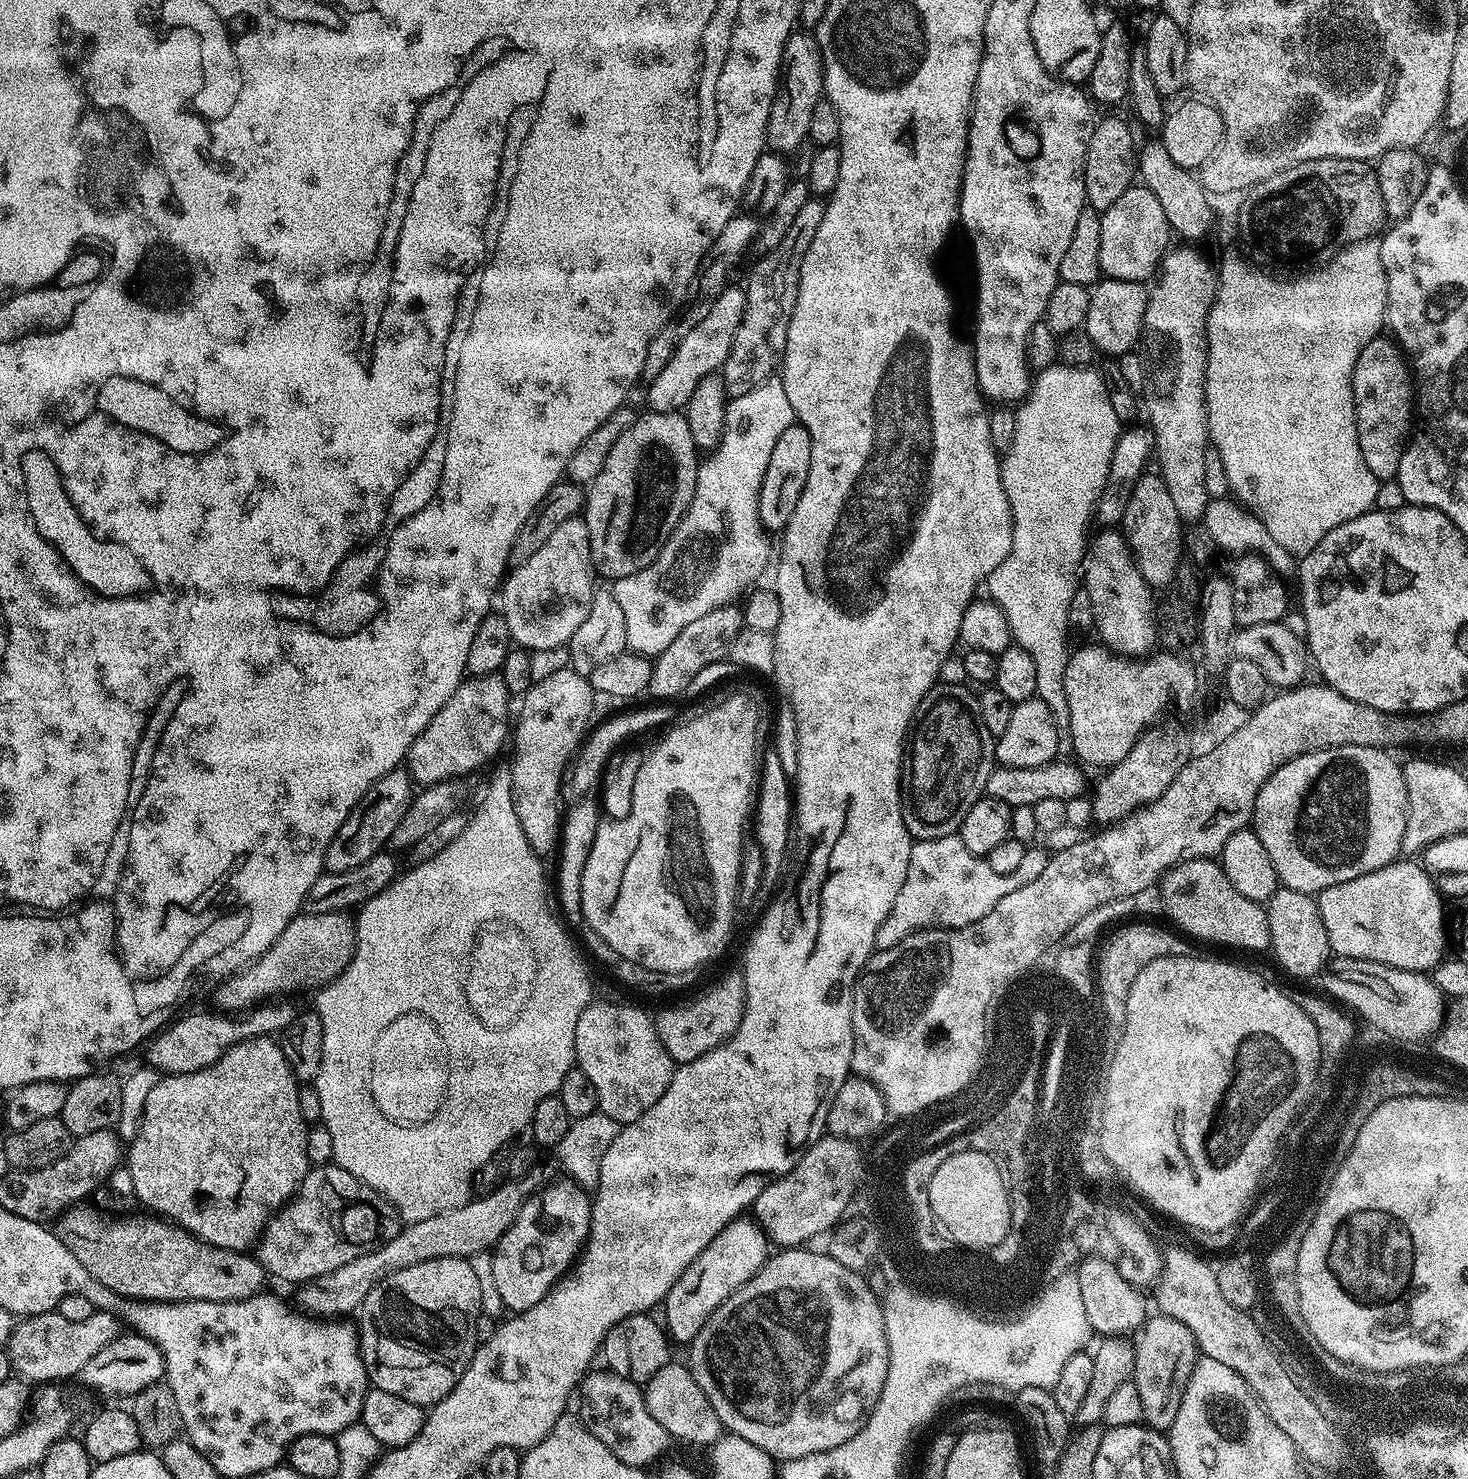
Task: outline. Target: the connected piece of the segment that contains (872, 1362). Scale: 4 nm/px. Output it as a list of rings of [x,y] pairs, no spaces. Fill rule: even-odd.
[[[804,1246],[784,1248],[777,1254],[769,1255],[761,1268],[742,1285],[737,1292],[730,1294],[722,1306],[714,1310],[712,1317],[702,1326],[702,1330],[692,1339],[687,1349],[687,1367],[692,1369],[692,1376],[702,1386],[702,1394],[710,1398],[710,1406],[714,1406],[714,1414],[718,1414],[721,1425],[731,1435],[746,1438],[746,1442],[754,1442],[758,1450],[762,1450],[773,1461],[783,1462],[802,1458],[819,1452],[832,1452],[842,1442],[854,1438],[860,1427],[864,1425],[872,1407],[880,1401],[882,1386],[888,1373],[888,1326],[883,1320],[883,1310],[879,1298],[871,1290],[867,1279],[858,1272],[848,1269],[834,1258],[826,1255],[808,1253]]]

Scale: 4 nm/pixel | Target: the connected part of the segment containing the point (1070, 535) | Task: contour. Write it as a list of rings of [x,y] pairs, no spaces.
[[[1061,363],[1046,368],[1031,381],[1028,395],[1019,405],[1021,408],[1015,409],[1014,442],[1003,453],[1000,462],[1002,486],[1012,511],[1012,549],[986,581],[987,595],[1004,611],[1006,622],[1010,622],[1013,641],[1034,658],[1034,670],[1038,674],[1036,695],[1050,706],[1064,742],[1070,741],[1070,706],[1066,706],[1066,686],[1062,686],[1070,655],[1070,602],[1084,563],[1088,520],[1090,524],[1098,498],[1106,486],[1110,458],[1122,431],[1122,422],[1118,414],[1114,414],[1114,406],[1110,406],[1109,385],[1104,385],[1103,378],[1092,371],[1091,367],[1068,368]]]

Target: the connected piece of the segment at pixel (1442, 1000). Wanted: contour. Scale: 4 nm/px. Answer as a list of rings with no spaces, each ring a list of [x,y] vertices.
[[[1336,958],[1323,973],[1323,980],[1323,991],[1333,1001],[1396,1040],[1435,1037],[1446,1020],[1446,998],[1436,983],[1423,972],[1407,972],[1369,960]]]

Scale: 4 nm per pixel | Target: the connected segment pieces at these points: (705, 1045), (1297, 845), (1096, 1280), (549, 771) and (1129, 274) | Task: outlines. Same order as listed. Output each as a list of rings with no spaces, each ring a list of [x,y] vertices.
[[[739,971],[724,976],[709,992],[701,994],[697,1000],[689,1004],[676,1004],[673,1008],[664,1008],[655,1013],[656,1033],[666,1046],[670,1058],[677,1065],[694,1062],[694,1058],[702,1058],[710,1050],[724,1043],[736,1032],[741,1017],[744,1016],[744,977]]]
[[[1338,746],[1318,750],[1310,754],[1302,754],[1286,766],[1279,768],[1262,786],[1252,811],[1251,827],[1262,838],[1262,846],[1266,846],[1266,854],[1270,854],[1270,862],[1274,862],[1277,881],[1290,890],[1298,890],[1309,894],[1318,894],[1330,886],[1338,886],[1338,882],[1350,882],[1350,878],[1358,878],[1362,874],[1370,874],[1374,870],[1382,870],[1382,866],[1392,863],[1402,852],[1402,838],[1406,834],[1406,784],[1404,782],[1404,769],[1401,761],[1395,760],[1391,751],[1370,746]]]
[[[1085,1255],[1077,1266],[1076,1272],[1078,1294],[1081,1295],[1082,1307],[1086,1309],[1086,1322],[1090,1322],[1093,1333],[1101,1337],[1121,1336],[1135,1333],[1143,1325],[1146,1319],[1145,1293],[1130,1282],[1126,1282],[1126,1278],[1122,1278],[1122,1274],[1111,1261],[1102,1256]]]
[[[570,666],[558,670],[558,674],[550,674],[550,678],[535,681],[522,697],[524,709],[520,712],[520,721],[514,724],[516,749],[512,752],[513,760],[510,760],[512,801],[526,842],[530,842],[541,858],[547,858],[551,852],[553,855],[561,843],[560,781],[589,731],[592,699],[591,679],[578,674]]]
[[[1133,186],[1100,213],[1102,222],[1102,246],[1098,246],[1101,273],[1110,280],[1148,282],[1157,275],[1161,260],[1169,251],[1168,239],[1173,239],[1172,227],[1166,222],[1166,214],[1158,198],[1143,186]]]

